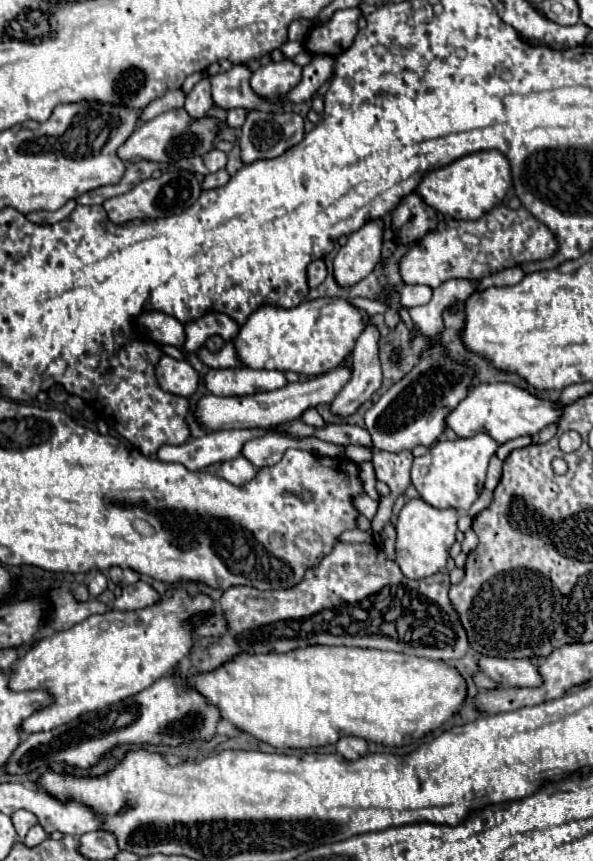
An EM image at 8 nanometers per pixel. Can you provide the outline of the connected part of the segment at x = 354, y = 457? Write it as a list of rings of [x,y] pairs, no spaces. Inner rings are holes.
[[[353,445],[351,447],[345,447],[345,453],[355,463],[359,463],[359,461],[371,461],[371,457],[373,457],[373,453],[369,449],[357,449]]]

